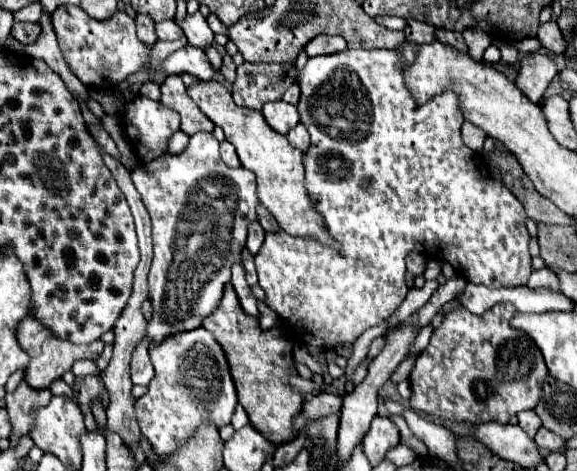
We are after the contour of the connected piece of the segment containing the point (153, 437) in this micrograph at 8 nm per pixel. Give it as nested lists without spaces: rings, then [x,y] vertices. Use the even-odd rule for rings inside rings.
[[[204,327],[168,335],[162,343],[150,343],[148,355],[154,365],[154,377],[148,385],[148,393],[142,395],[134,407],[140,431],[156,455],[172,455],[200,425],[224,427],[230,423],[232,411],[238,405],[234,381],[222,347]]]

